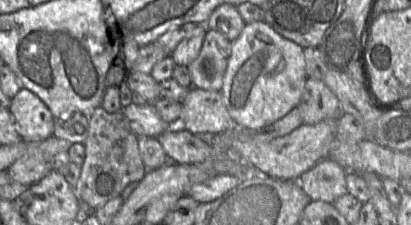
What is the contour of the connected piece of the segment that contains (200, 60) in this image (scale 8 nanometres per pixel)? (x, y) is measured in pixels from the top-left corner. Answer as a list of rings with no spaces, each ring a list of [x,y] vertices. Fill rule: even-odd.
[[[207,30],[198,56],[187,66],[192,86],[221,91],[231,49],[232,42],[223,34]]]

